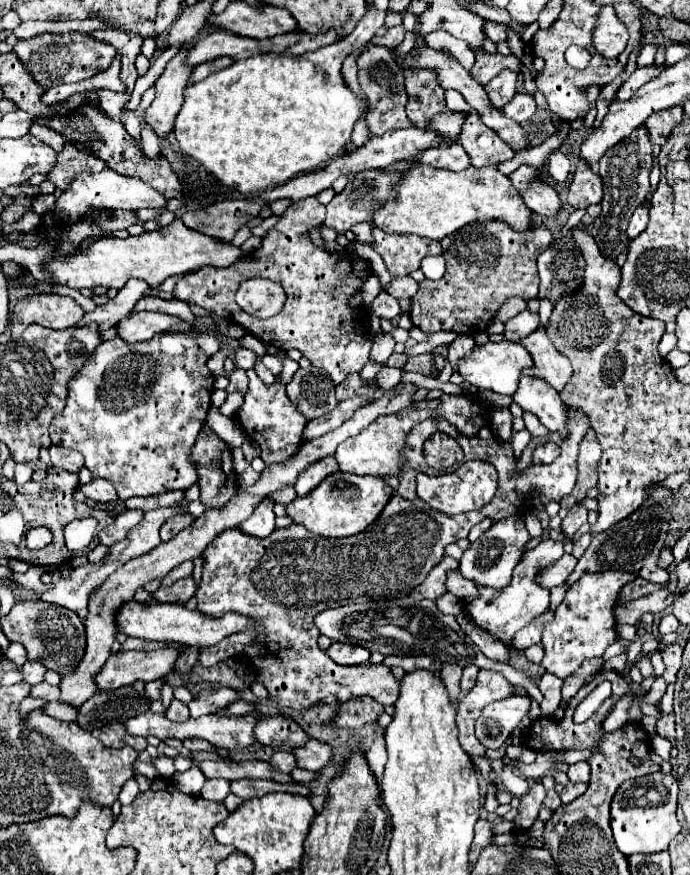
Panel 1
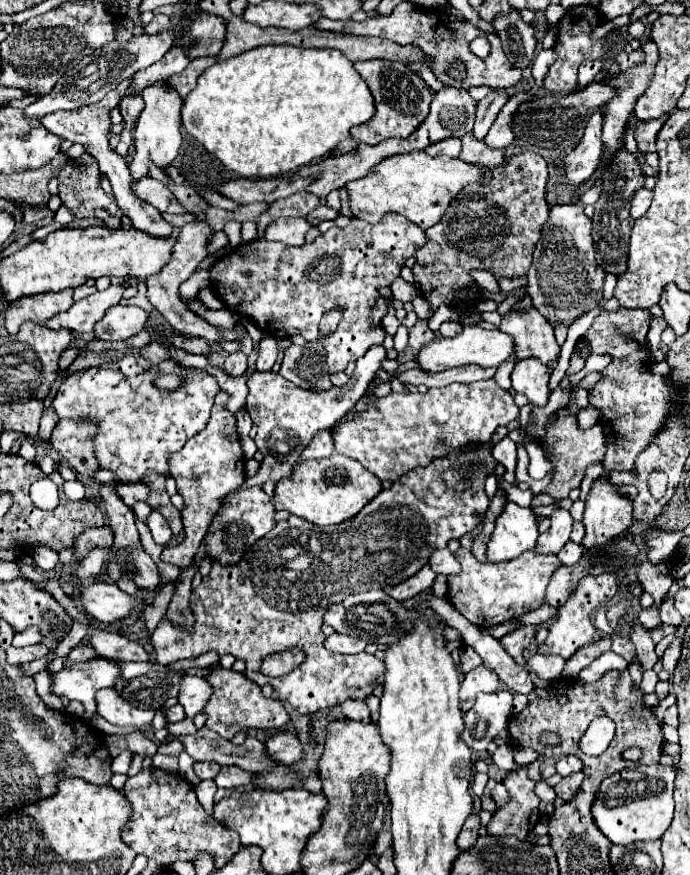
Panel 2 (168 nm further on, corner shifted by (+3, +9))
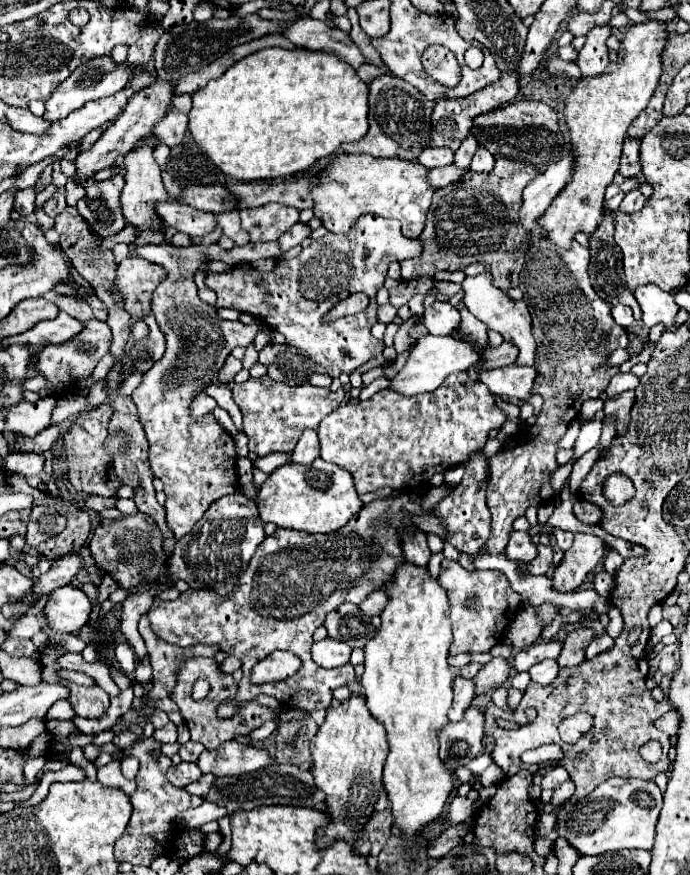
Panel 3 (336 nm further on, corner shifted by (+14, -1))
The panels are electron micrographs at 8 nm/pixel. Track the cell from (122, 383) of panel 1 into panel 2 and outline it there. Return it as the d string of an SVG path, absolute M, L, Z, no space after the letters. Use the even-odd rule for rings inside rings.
M150 342L142 348L142 356L152 362L150 370L142 370L136 362L134 356L126 356L118 362L104 362L98 368L88 368L82 372L76 372L74 376L66 378L54 400L52 408L60 418L90 418L92 422L98 422L98 434L94 438L96 446L96 456L100 460L100 466L106 470L112 470L120 482L140 482L142 476L148 470L156 470L160 474L168 474L168 456L180 450L192 436L196 436L204 426L208 424L210 410L214 406L214 396L220 392L216 380L208 376L202 370L194 370L184 376L184 386L180 390L158 390L152 382L158 378L158 362L170 358L168 356L168 346L164 342Z

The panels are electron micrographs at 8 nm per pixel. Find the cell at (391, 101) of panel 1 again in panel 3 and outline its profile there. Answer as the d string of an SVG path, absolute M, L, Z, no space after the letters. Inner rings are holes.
M383 74L367 82L369 86L369 132L357 140L341 144L347 154L369 154L373 158L403 158L417 160L417 154L429 144L431 130L431 112L435 102L427 100L415 86L409 86L405 80Z

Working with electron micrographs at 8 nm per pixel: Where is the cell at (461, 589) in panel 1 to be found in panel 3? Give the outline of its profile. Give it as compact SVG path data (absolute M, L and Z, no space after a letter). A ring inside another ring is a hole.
M405 534L405 556L407 556L409 564L427 568L431 550L427 548L425 534Z

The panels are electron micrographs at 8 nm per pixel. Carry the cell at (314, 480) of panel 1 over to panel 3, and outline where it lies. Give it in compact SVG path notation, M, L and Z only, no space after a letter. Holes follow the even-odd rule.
M305 430L305 434L301 434L293 454L291 454L291 460L295 464L303 464L303 466L309 466L315 458L319 456L319 438L317 438L317 432L315 430Z

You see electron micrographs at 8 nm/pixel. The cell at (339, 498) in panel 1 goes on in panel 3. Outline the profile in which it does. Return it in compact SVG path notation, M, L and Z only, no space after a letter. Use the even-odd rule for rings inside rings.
M317 458L311 466L289 462L269 474L267 482L257 492L257 506L265 524L273 522L281 528L301 530L307 534L329 534L345 526L345 522L361 510L363 502L355 490L353 476L347 470Z

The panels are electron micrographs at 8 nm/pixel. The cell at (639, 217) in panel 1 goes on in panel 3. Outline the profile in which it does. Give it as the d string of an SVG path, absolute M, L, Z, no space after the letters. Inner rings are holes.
M631 190L631 192L625 194L625 198L623 198L621 206L619 206L619 212L635 214L635 212L639 212L645 206L645 202L647 202L647 198L639 190Z

